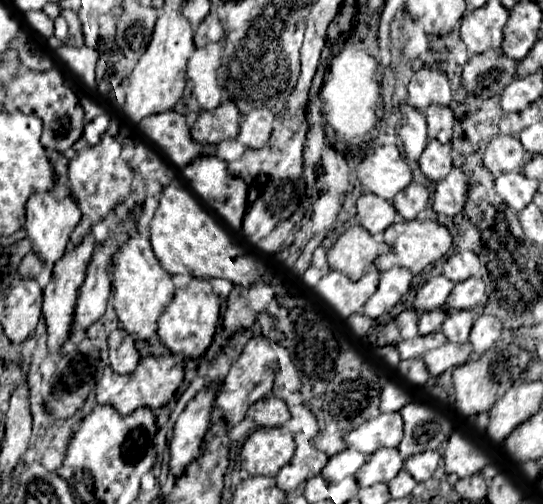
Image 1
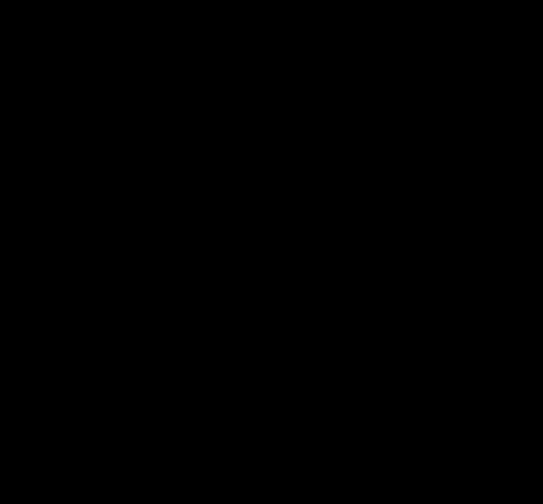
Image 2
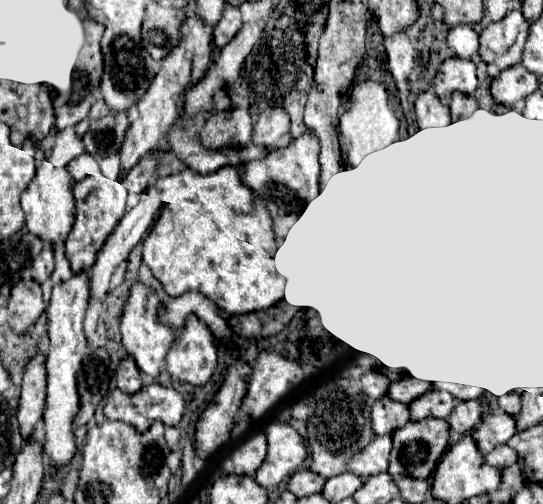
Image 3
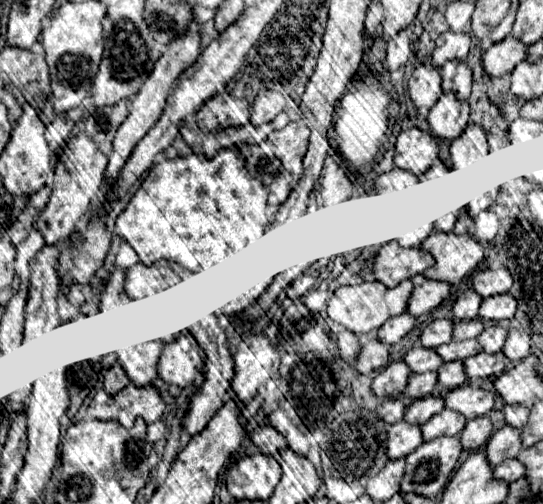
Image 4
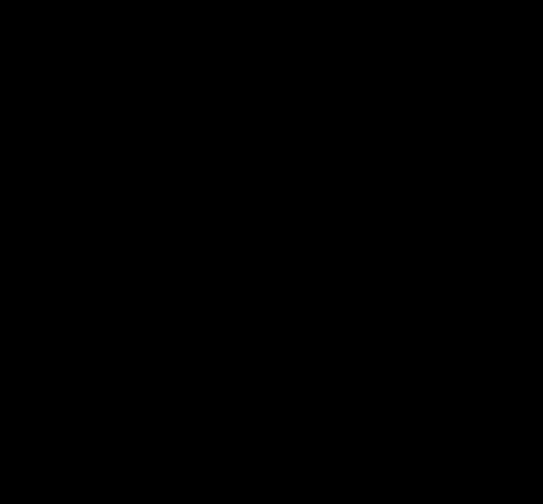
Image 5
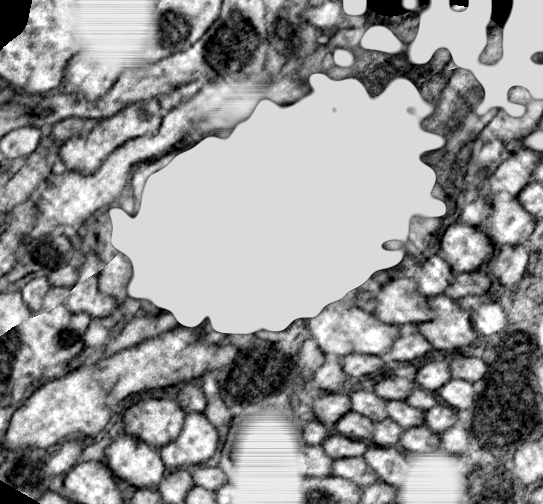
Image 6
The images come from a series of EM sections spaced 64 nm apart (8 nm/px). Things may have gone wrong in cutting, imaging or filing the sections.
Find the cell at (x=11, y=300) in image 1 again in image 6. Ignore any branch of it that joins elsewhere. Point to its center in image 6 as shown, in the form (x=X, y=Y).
(x=23, y=142)

